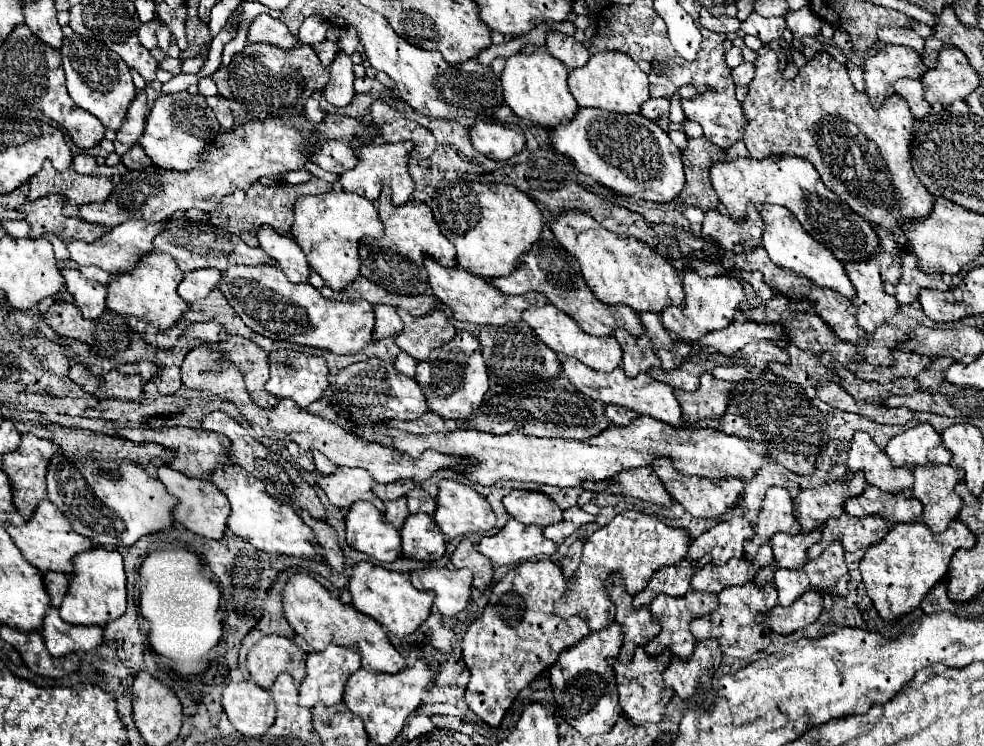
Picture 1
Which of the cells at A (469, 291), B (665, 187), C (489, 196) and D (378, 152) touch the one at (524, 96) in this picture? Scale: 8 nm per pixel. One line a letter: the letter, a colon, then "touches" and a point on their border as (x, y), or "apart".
A: apart
B: touches (565, 123)
C: apart
D: apart

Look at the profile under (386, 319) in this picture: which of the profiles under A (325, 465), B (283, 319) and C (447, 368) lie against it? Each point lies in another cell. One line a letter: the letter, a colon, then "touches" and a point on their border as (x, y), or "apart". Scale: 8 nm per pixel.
A: apart
B: touches (374, 321)
C: apart

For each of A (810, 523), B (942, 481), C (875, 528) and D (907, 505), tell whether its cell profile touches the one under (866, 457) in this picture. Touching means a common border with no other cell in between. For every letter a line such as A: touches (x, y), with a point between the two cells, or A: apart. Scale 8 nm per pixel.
A: touches (862, 475)
B: touches (913, 482)
C: apart
D: touches (883, 490)

